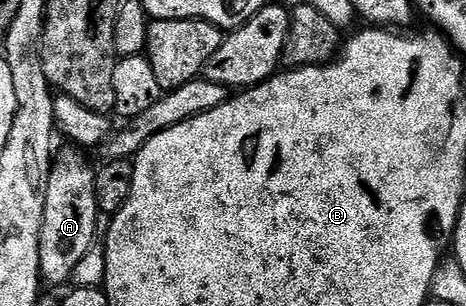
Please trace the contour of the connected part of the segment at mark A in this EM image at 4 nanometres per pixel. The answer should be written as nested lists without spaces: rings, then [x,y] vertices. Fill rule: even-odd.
[[[68,145],[64,152],[55,156],[50,181],[46,189],[46,213],[42,219],[42,241],[40,242],[40,278],[45,284],[68,283],[78,261],[86,257],[97,246],[96,239],[96,171],[91,167],[75,146]]]

